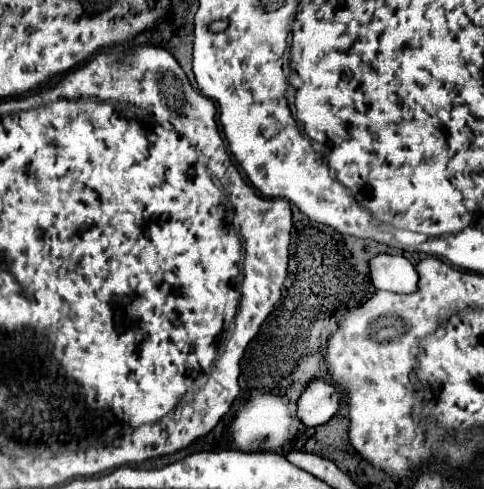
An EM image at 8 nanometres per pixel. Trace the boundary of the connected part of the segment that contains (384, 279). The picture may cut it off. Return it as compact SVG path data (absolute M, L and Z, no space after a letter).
M380 253L370 259L370 281L376 289L414 293L418 287L418 273L406 257Z

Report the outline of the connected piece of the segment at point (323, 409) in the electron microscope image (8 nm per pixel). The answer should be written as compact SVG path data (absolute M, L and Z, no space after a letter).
M312 381L306 391L298 399L298 413L296 417L306 427L318 427L324 425L340 405L340 395L336 387L328 381Z

